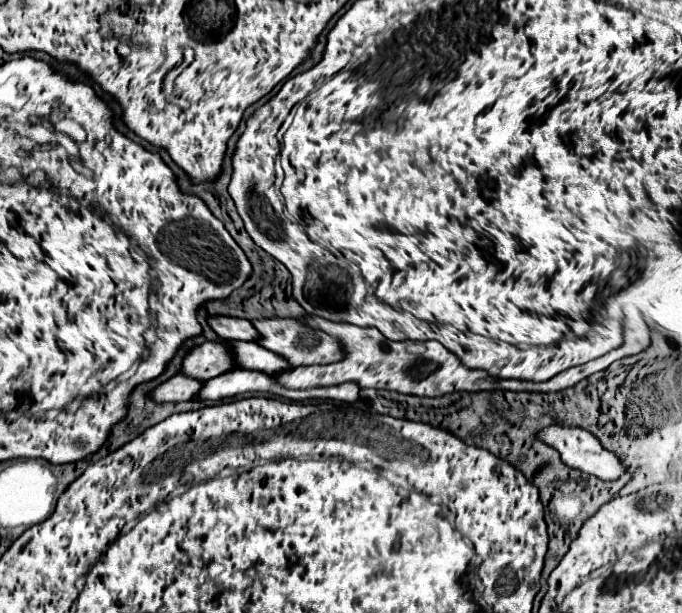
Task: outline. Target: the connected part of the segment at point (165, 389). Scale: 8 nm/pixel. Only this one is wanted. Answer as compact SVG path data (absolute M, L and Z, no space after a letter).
M176 375L168 379L166 383L158 385L152 393L152 399L162 403L162 401L190 401L192 395L200 391L200 379L192 379L186 375Z

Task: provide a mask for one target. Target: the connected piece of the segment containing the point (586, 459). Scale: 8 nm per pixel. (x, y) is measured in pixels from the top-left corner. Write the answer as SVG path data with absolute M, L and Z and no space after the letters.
M552 425L540 433L540 439L546 445L556 447L568 467L600 477L602 481L616 481L626 471L616 453L606 451L600 441L586 429Z

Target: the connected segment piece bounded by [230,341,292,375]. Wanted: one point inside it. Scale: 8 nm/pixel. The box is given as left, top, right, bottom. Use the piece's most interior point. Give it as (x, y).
(250, 355)

